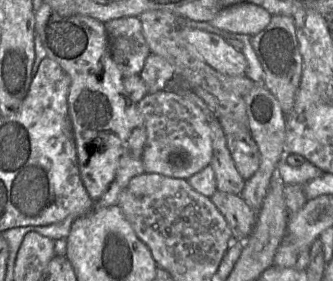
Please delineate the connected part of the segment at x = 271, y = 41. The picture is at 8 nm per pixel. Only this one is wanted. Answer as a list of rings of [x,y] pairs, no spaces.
[[[272,16],[269,24],[252,36],[252,46],[264,70],[264,86],[277,98],[284,114],[289,114],[295,104],[303,71],[294,17]]]

